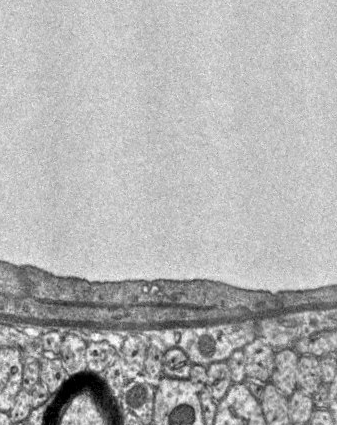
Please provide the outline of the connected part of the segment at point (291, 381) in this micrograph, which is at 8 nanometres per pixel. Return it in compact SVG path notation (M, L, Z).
M293 348L276 350L275 368L269 380L278 391L289 398L297 386L297 365L300 355Z

